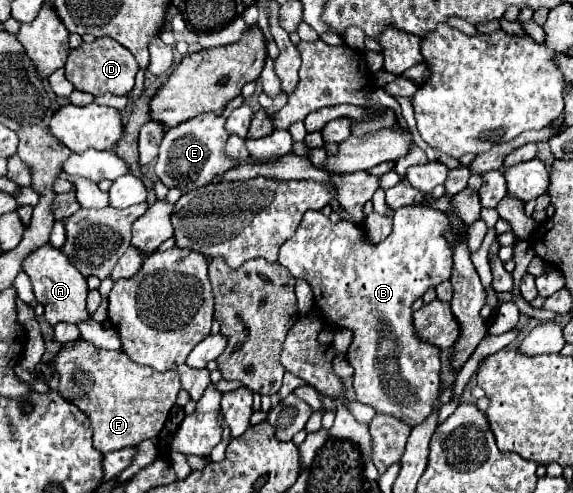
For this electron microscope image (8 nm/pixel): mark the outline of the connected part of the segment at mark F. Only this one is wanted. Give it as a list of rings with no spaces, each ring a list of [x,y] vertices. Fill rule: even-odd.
[[[82,338],[74,340],[72,346],[62,346],[54,362],[60,376],[58,390],[68,402],[86,412],[94,430],[92,444],[102,454],[156,438],[164,428],[180,390],[178,370],[158,372],[150,366],[132,362],[122,350],[98,350]]]

